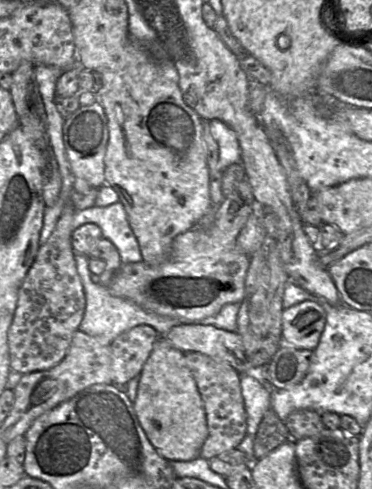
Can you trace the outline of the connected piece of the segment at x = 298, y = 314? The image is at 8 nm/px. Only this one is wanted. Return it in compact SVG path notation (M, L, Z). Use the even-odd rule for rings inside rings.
M306 300L282 313L282 341L299 349L314 350L326 323L326 312L321 305Z

